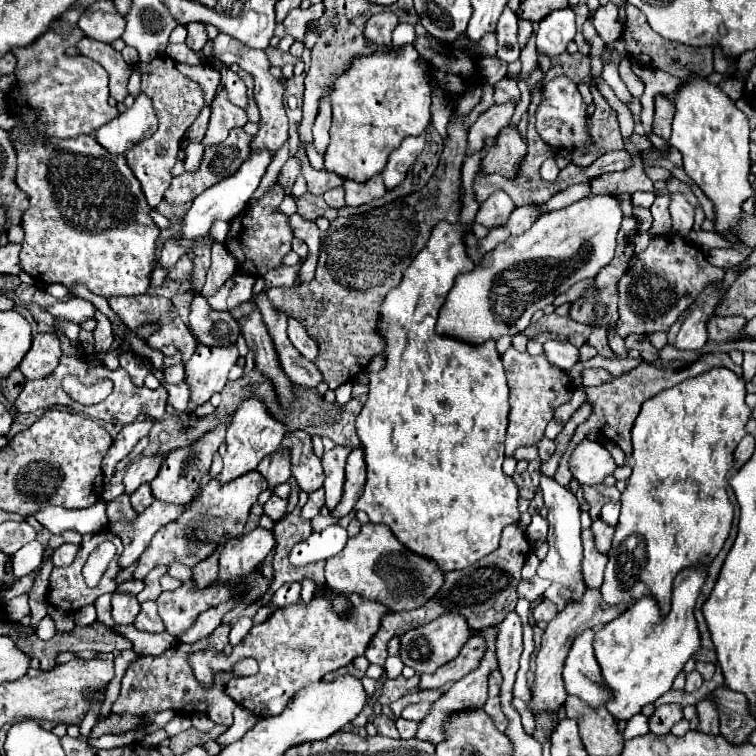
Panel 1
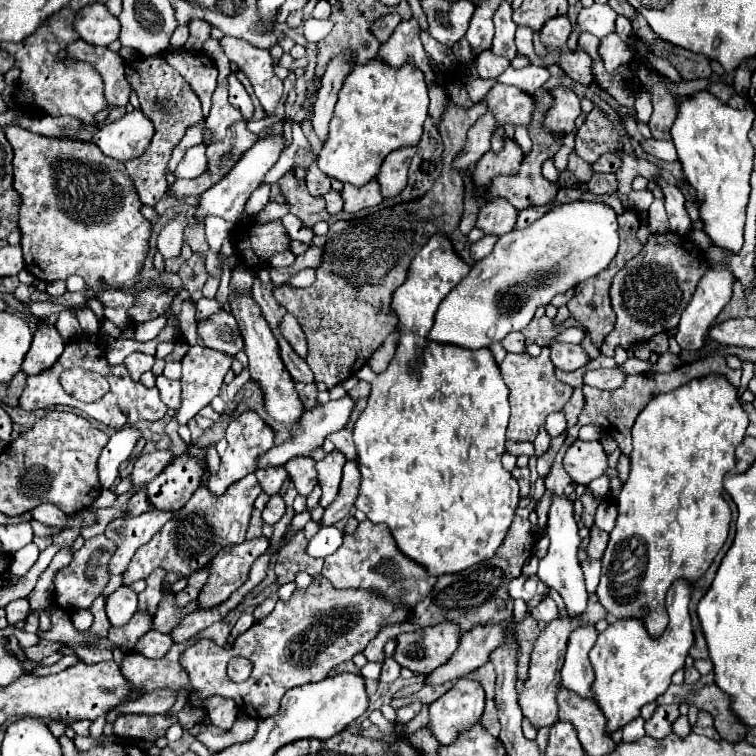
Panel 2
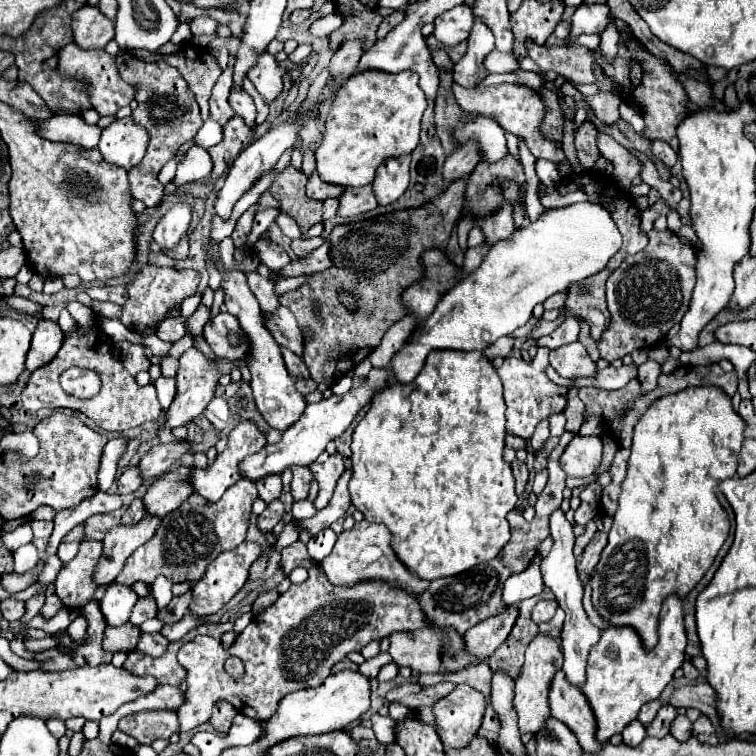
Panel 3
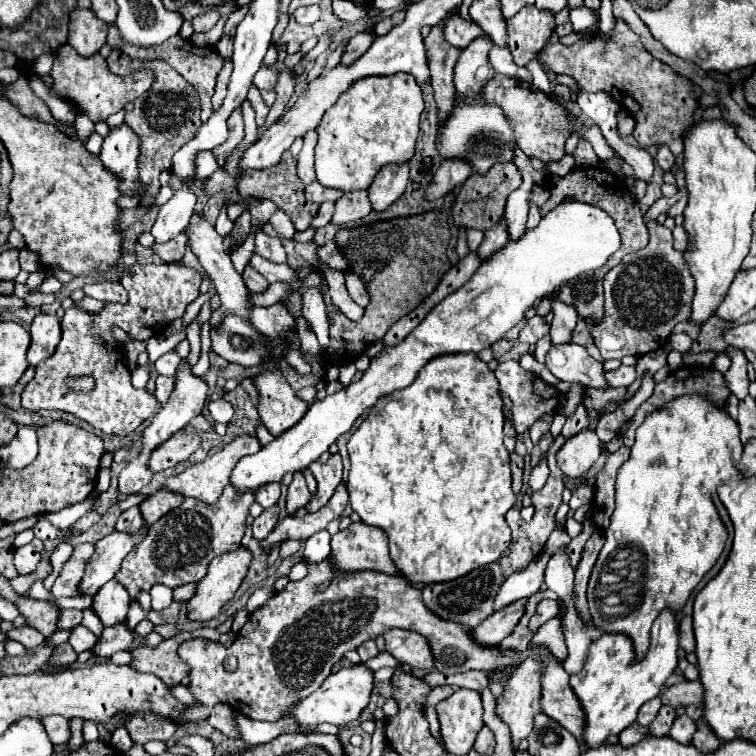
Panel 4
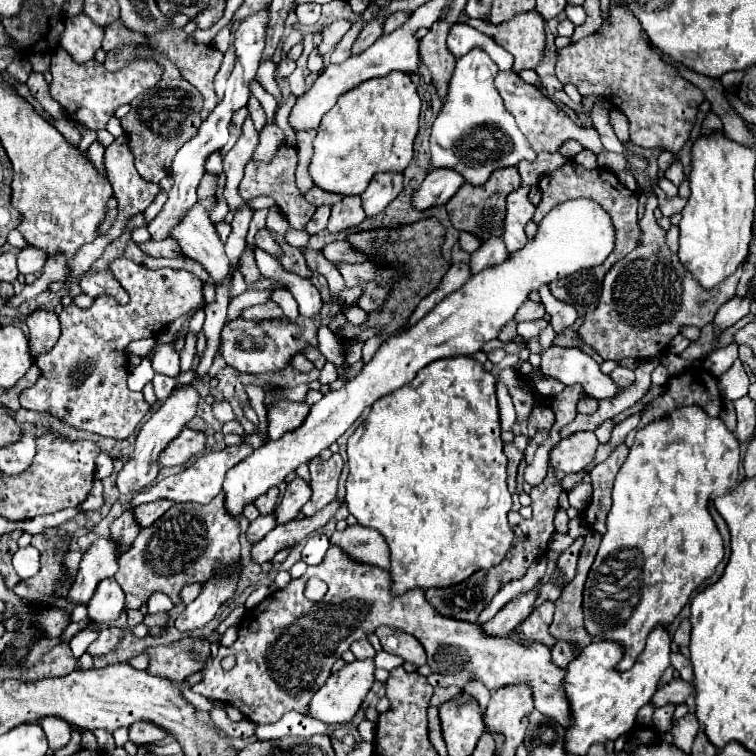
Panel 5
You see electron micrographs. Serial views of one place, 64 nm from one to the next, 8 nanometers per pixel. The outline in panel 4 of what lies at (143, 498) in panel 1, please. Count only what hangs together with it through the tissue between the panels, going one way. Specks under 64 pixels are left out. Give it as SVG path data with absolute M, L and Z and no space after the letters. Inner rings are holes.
M132 506L132 508L128 508L126 512L120 514L114 528L120 530L120 532L138 532L142 526L144 526L144 518L142 518L142 512L140 512L140 506Z

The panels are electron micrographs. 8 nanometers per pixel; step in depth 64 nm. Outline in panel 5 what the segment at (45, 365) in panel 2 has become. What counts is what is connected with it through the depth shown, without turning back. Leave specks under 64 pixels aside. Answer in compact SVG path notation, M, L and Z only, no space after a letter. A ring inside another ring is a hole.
M34 310L26 320L30 328L30 354L36 360L40 354L50 352L60 338L60 322L54 312Z

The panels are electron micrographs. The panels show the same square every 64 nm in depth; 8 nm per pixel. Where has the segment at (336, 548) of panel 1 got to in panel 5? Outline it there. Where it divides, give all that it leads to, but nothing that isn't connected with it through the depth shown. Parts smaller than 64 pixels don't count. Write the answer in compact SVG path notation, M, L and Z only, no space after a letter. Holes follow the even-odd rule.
M314 534L314 536L308 538L308 542L306 542L304 550L302 550L302 560L306 564L318 564L318 562L322 562L328 548L330 548L328 538L324 534Z

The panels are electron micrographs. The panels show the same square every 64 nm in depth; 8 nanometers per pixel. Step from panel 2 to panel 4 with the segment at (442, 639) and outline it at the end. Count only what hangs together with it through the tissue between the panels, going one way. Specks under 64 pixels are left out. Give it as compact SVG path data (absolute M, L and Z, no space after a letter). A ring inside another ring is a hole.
M388 630L384 634L386 640L386 650L400 662L400 664L410 664L412 668L420 670L434 670L434 656L430 642L412 630Z

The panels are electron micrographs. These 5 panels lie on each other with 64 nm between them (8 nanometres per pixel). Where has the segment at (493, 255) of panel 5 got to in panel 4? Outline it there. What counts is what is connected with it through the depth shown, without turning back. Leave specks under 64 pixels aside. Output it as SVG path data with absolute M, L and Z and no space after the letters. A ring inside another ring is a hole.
M502 218L496 226L492 226L490 230L486 230L484 242L478 248L480 258L486 260L496 248L502 248L502 244L506 244L508 238L510 238L510 234L508 234L508 222L506 222L506 218Z

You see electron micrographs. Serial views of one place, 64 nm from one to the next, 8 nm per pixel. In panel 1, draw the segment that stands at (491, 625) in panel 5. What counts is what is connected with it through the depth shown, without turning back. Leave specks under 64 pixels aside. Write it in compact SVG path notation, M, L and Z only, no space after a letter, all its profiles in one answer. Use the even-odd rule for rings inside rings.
M476 634L474 638L470 638L470 642L466 642L466 648L462 648L462 654L458 654L458 658L454 658L452 662L448 662L446 666L438 668L434 674L422 674L420 676L420 690L426 688L440 688L446 682L456 682L460 678L464 678L466 674L470 674L474 668L478 668L478 662L484 654L484 642L482 638Z

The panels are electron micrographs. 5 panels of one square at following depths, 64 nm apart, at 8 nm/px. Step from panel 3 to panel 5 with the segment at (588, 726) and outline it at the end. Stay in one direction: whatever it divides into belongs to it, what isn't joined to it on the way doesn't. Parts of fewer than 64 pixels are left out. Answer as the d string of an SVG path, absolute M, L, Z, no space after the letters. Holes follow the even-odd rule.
M330 546L320 564L308 566L302 578L290 580L284 590L272 592L260 606L244 614L244 624L240 622L238 628L238 640L230 648L220 646L216 656L210 654L202 660L202 680L194 684L192 690L208 700L236 706L244 718L254 724L278 722L290 710L306 710L306 702L310 702L312 694L320 690L330 676L332 664L352 642L368 638L378 626L400 628L402 632L416 636L428 654L432 672L448 674L466 670L476 674L488 690L528 682L534 690L534 708L548 718L554 718L560 726L570 726L570 702L562 690L566 670L552 662L548 646L522 646L508 636L486 636L478 624L440 616L426 602L420 588L396 596L392 594L392 580L386 570L358 564L334 546ZM312 576L318 576L328 584L328 592L320 602L312 602L304 596L306 582ZM228 654L236 656L236 666L234 670L224 672L220 660Z

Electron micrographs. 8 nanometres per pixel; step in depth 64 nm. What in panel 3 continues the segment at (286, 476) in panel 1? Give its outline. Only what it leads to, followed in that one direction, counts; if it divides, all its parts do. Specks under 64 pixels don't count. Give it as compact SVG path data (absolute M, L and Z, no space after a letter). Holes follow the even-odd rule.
M270 474L270 476L264 476L256 482L258 486L258 496L264 500L264 502L272 502L280 496L282 492L282 476L280 474Z

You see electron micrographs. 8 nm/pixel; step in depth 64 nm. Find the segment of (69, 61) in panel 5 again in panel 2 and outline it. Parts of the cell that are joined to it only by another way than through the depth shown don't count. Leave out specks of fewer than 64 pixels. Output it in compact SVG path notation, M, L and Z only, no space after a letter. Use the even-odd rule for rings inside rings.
M82 40L68 45L68 56L76 60L86 60L98 68L104 78L104 94L108 104L126 106L130 98L130 84L124 76L124 60L110 48L92 46Z

